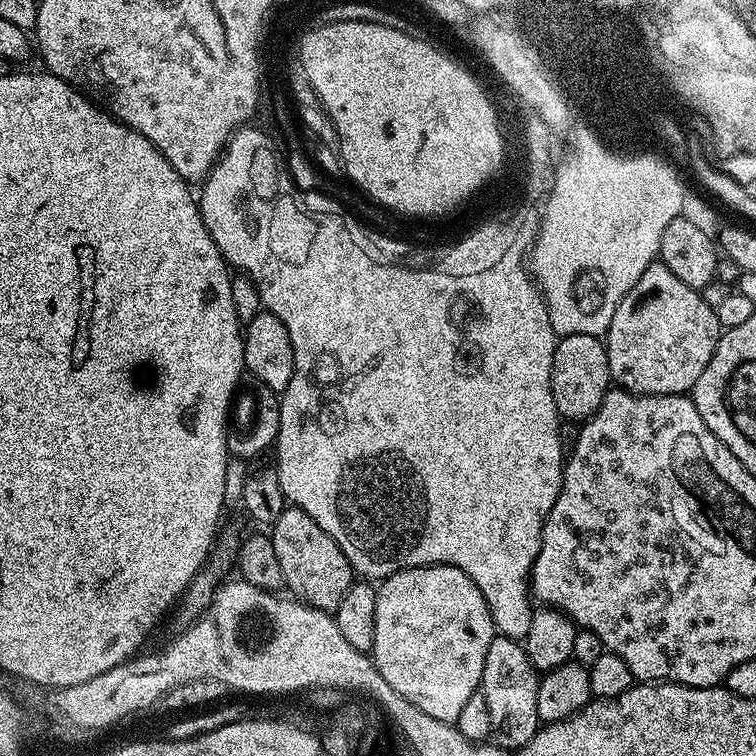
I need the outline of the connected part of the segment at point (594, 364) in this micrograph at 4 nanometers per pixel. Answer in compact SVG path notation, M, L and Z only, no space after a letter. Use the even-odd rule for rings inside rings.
M570 334L557 339L554 362L550 370L550 390L554 394L554 402L560 417L577 422L588 420L596 413L598 406L602 406L602 398L606 398L612 383L613 379L608 365L608 350L601 337L590 334Z

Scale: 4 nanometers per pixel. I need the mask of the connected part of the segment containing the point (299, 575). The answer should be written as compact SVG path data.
M291 506L285 507L275 524L271 525L270 535L282 566L287 591L312 608L335 613L348 587L354 583L354 573L338 542L334 542L334 538L330 538L330 534L326 534L314 518L310 518L310 514Z

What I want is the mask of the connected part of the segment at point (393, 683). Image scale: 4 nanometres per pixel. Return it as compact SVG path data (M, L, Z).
M435 564L425 568L407 568L401 572L396 572L392 576L379 581L376 588L376 613L374 614L374 646L371 650L371 658L376 664L378 674L390 682L390 686L402 698L414 702L422 714L430 714L430 718L438 718L442 722L455 725L458 714L462 714L462 709L466 707L466 702L470 702L472 696L477 695L482 678L482 666L486 666L486 650L490 650L490 642L494 635L492 626L492 615L486 606L486 598L482 598L482 590L474 586L474 582L462 570L454 566L445 564Z

